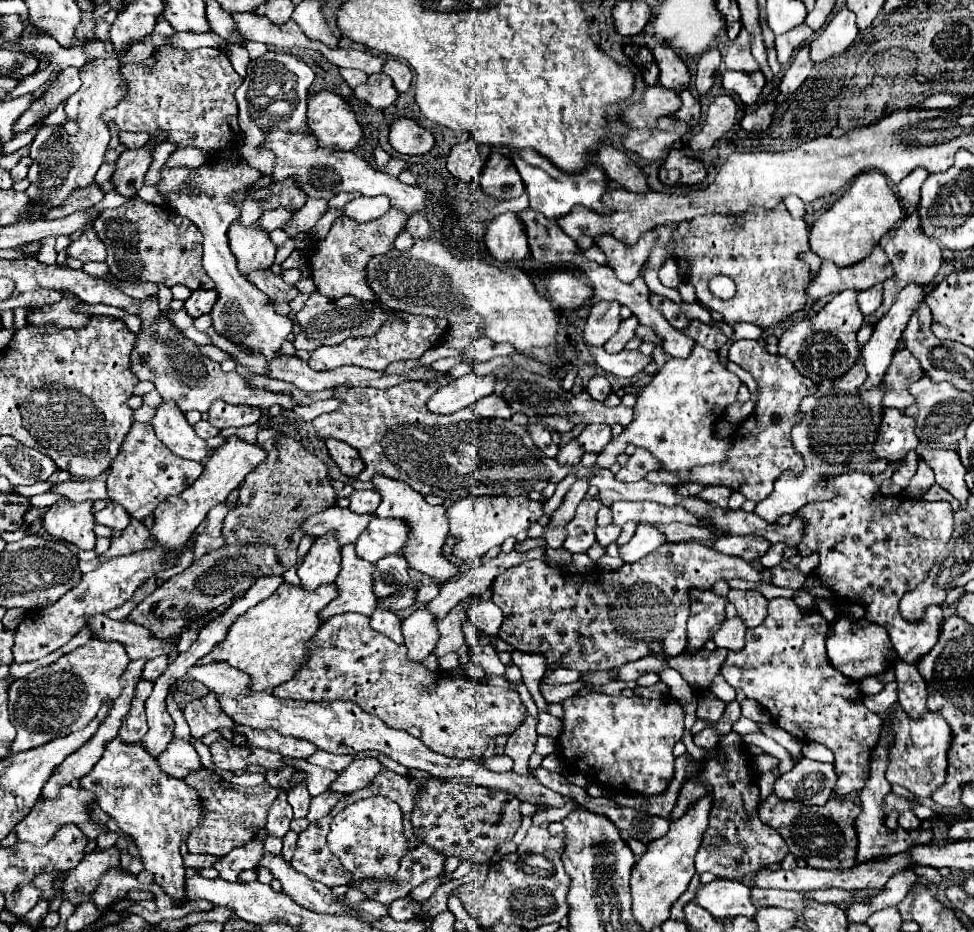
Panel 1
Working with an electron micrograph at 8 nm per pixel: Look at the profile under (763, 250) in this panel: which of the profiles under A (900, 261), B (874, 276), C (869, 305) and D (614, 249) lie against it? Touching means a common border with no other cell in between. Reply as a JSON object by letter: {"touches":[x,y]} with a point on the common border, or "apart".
{"A":"apart","B":{"touches":[805,288]},"C":"apart","D":{"touches":[653,247]}}

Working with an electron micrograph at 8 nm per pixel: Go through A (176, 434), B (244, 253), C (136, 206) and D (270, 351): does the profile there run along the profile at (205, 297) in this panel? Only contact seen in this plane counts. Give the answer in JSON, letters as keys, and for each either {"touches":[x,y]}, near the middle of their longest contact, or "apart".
{"A":"apart","B":"apart","C":{"touches":[202,288]},"D":{"touches":[215,300]}}

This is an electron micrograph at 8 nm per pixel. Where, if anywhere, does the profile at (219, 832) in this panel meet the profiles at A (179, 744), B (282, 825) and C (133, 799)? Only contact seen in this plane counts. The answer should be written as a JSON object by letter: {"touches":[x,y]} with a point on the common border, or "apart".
{"A":{"touches":[193,771]},"B":{"touches":[270,808]},"C":{"touches":[202,803]}}

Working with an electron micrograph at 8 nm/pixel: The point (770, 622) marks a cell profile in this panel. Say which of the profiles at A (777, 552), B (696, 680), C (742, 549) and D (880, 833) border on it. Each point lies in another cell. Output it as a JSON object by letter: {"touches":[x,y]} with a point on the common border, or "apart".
{"A":"apart","B":{"touches":[724,661]},"C":"apart","D":{"touches":[870,759]}}

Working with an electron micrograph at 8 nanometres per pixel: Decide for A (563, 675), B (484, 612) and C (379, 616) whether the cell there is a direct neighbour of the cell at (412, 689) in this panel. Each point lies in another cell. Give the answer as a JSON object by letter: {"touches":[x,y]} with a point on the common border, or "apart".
{"A":"apart","B":"apart","C":{"touches":[383,633]}}

